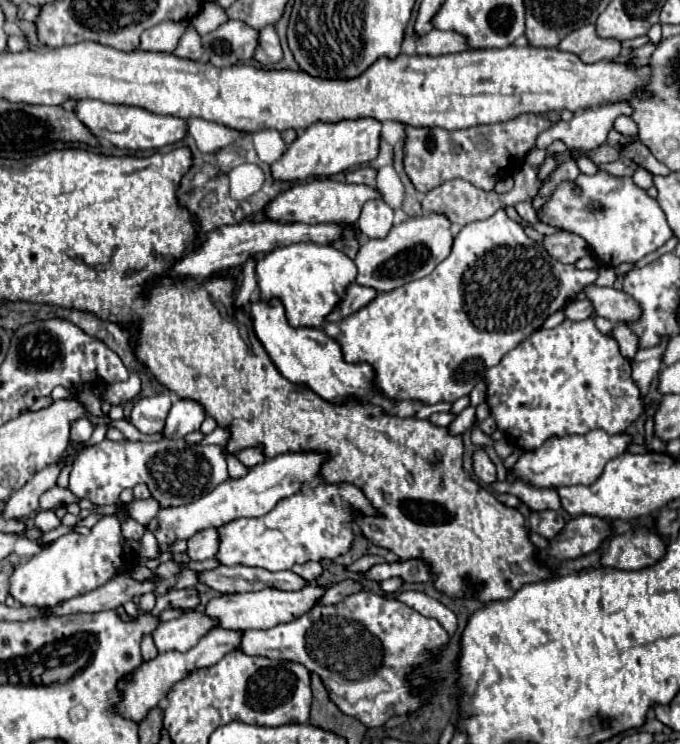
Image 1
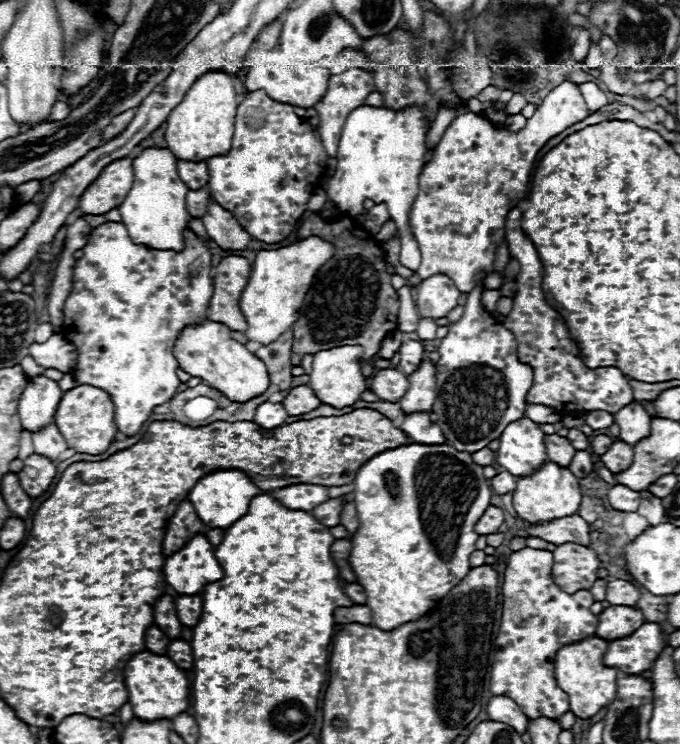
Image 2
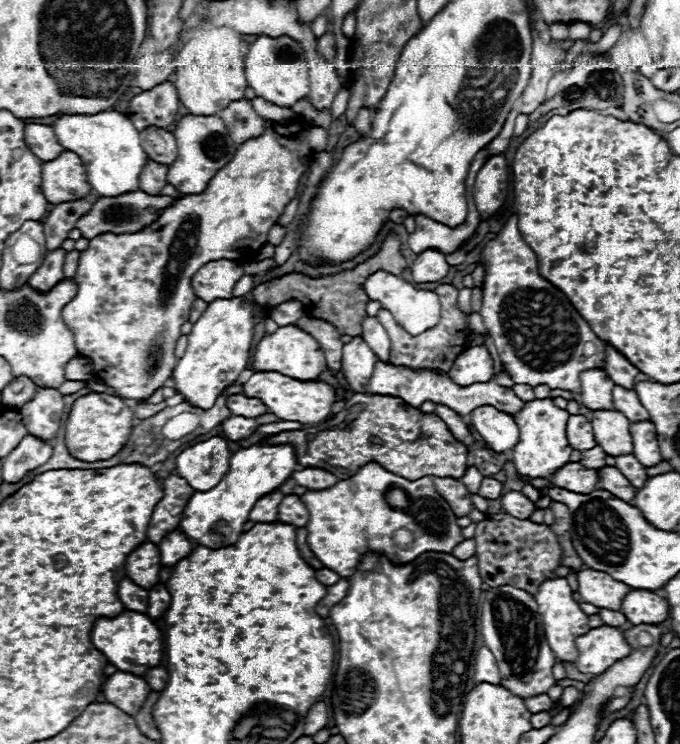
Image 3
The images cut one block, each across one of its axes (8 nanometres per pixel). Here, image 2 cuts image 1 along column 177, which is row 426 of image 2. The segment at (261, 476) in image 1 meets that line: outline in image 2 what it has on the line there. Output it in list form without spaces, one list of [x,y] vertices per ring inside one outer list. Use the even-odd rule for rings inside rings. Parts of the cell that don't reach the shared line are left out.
[[[520,418],[506,426],[500,434],[496,464],[514,476],[522,476],[534,474],[542,462],[546,462],[546,444],[540,424],[530,418]]]

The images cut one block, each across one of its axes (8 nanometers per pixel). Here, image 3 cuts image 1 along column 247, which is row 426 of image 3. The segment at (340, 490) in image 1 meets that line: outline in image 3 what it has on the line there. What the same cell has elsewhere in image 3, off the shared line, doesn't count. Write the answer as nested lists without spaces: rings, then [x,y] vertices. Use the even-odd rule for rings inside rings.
[[[552,398],[526,402],[524,408],[514,416],[520,428],[520,440],[512,450],[512,462],[520,476],[528,478],[550,478],[558,468],[570,462],[572,446],[566,440],[566,418],[570,414],[558,408]]]

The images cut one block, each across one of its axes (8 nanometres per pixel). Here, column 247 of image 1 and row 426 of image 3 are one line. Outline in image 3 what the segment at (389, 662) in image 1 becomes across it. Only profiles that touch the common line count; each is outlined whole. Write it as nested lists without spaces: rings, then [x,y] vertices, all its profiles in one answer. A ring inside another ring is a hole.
[[[636,422],[630,426],[630,434],[634,440],[634,456],[642,466],[656,466],[662,462],[660,448],[658,448],[658,436],[654,434],[652,422]]]

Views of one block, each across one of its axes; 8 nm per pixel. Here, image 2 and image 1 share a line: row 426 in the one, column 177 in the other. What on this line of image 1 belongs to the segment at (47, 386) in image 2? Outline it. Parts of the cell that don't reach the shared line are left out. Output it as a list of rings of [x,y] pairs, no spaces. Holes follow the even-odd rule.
[[[160,22],[140,36],[140,50],[146,52],[172,52],[178,46],[180,34],[186,30],[184,22]]]

